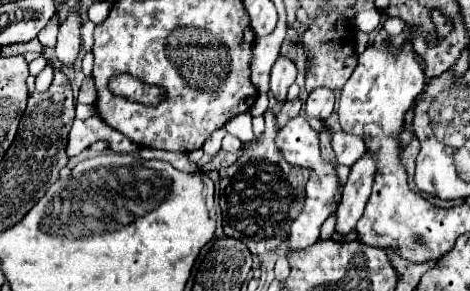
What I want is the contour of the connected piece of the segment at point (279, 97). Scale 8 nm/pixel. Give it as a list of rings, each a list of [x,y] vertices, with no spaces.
[[[280,55],[278,61],[274,63],[272,67],[272,75],[270,75],[270,93],[274,95],[276,101],[286,101],[286,93],[288,93],[288,87],[296,81],[296,67],[294,63]]]

